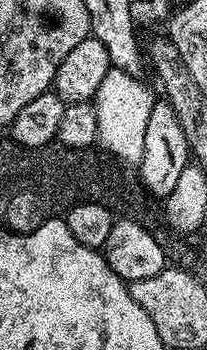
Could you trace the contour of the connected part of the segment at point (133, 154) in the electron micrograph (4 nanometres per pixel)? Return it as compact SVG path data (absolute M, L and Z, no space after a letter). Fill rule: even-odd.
M110 66L107 77L103 77L103 85L99 85L95 96L97 143L125 165L137 165L141 162L143 137L147 133L147 117L151 117L155 102L155 96L140 83L141 81L138 76L128 75L118 67Z

